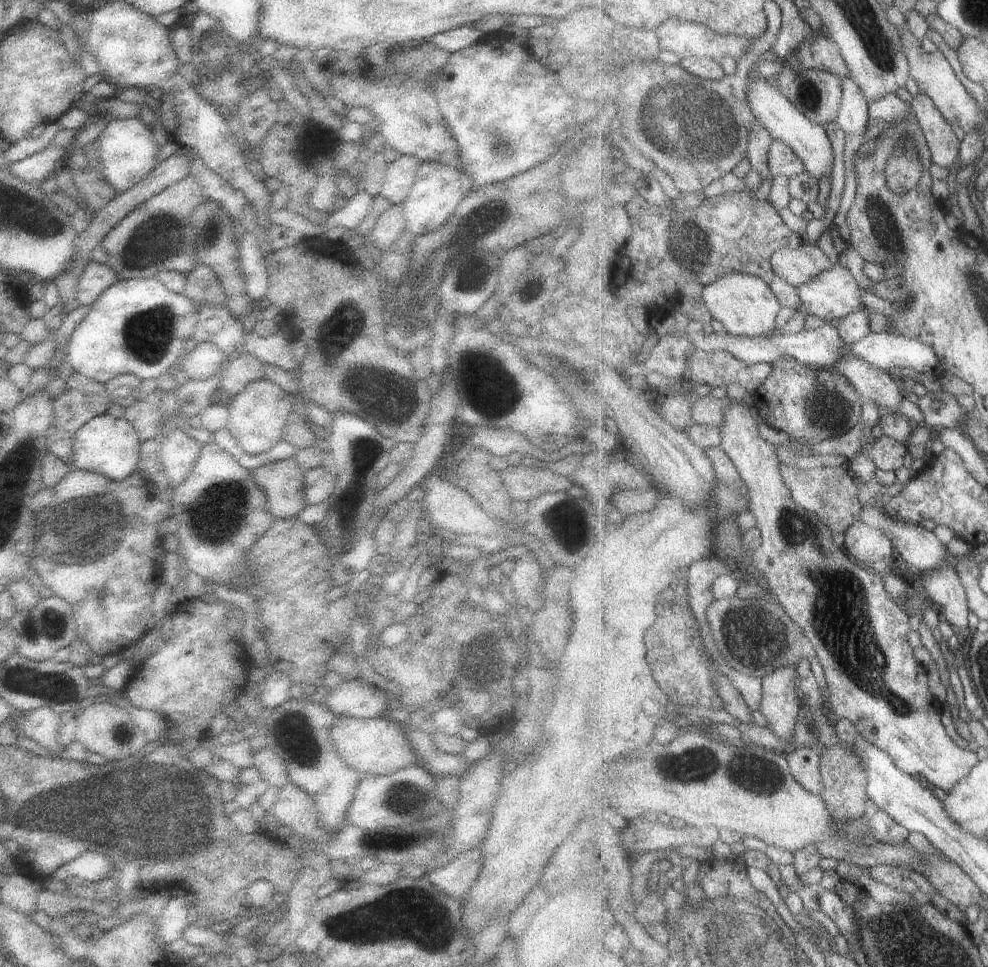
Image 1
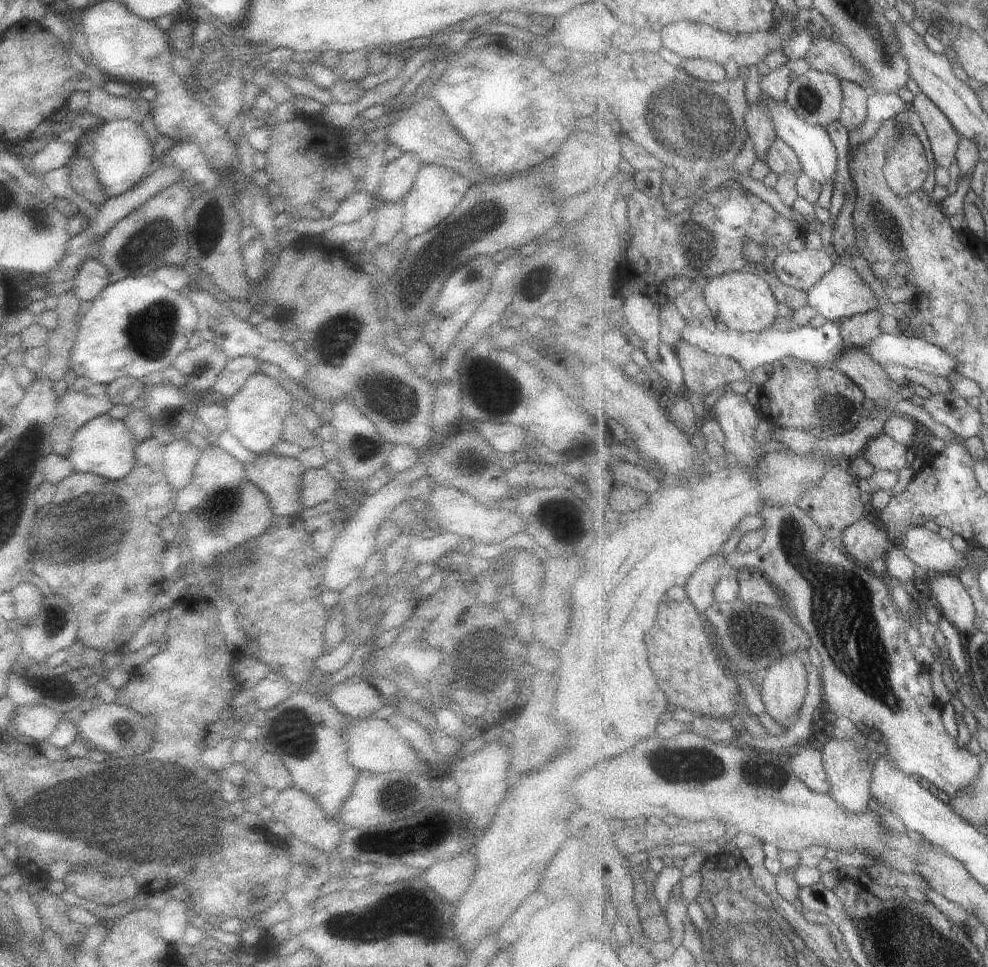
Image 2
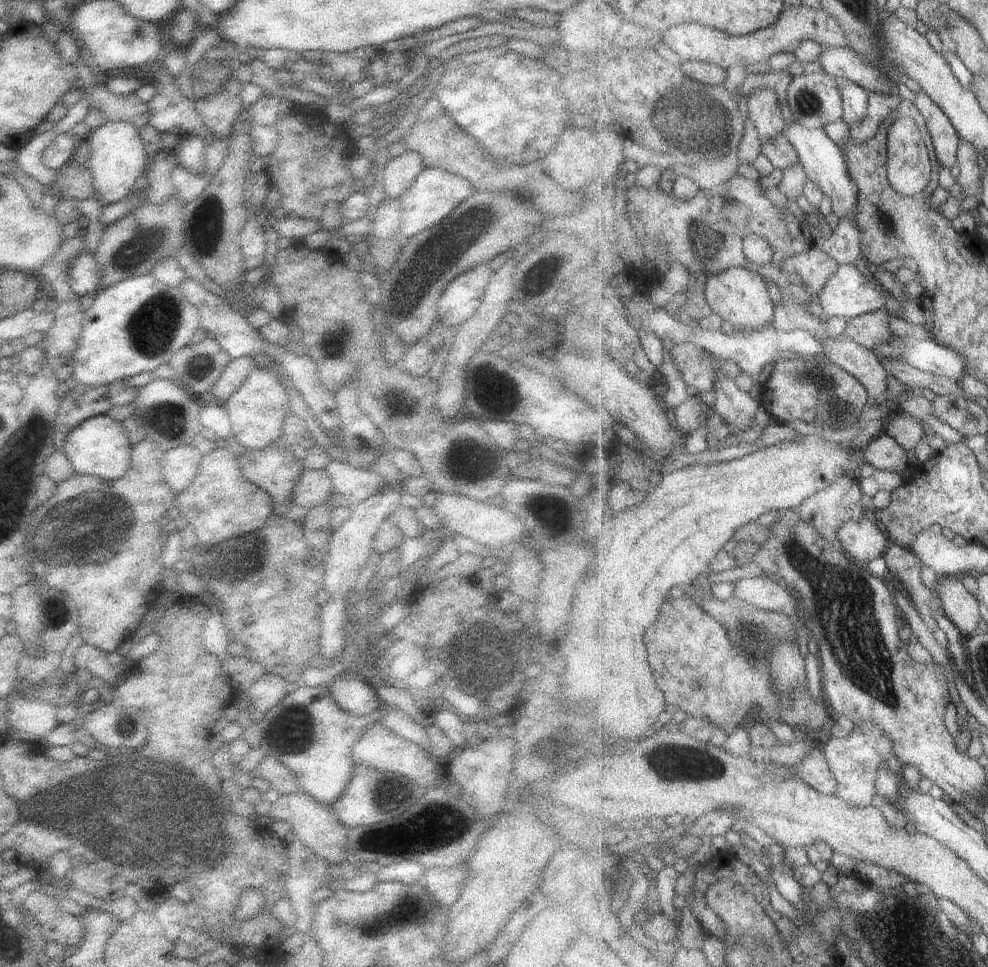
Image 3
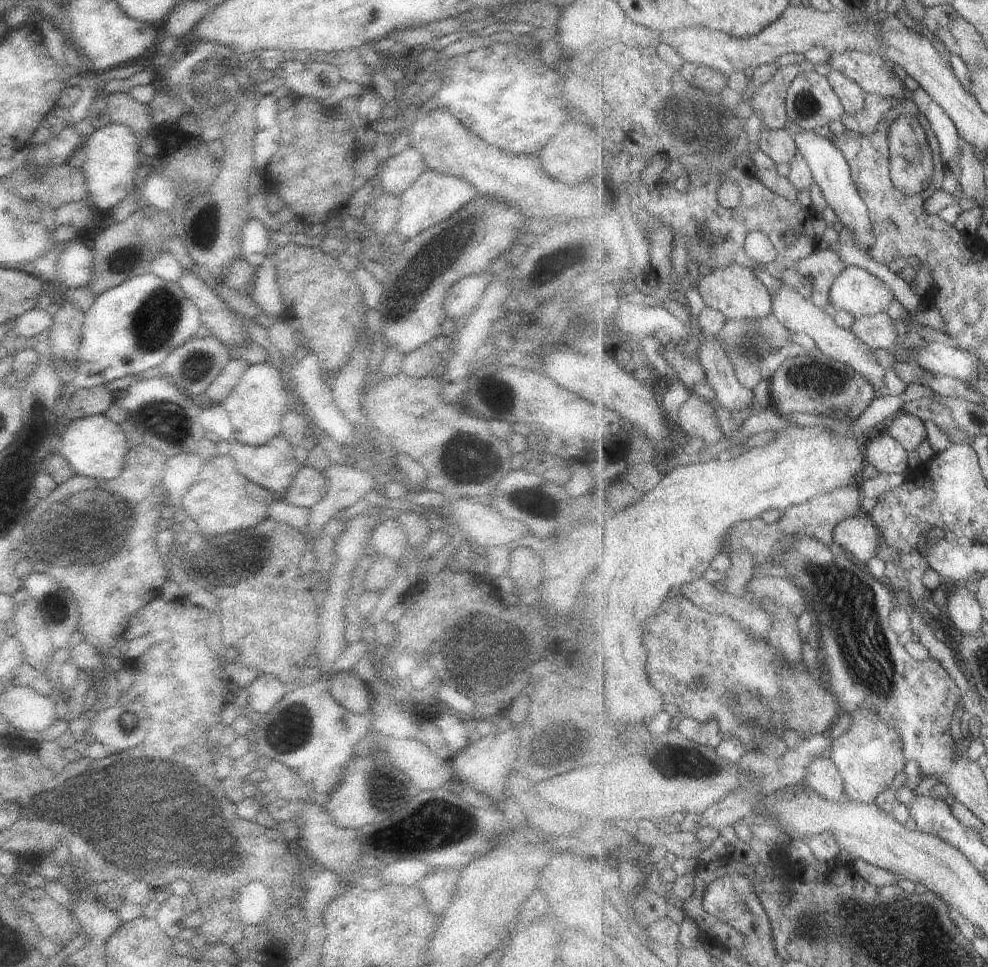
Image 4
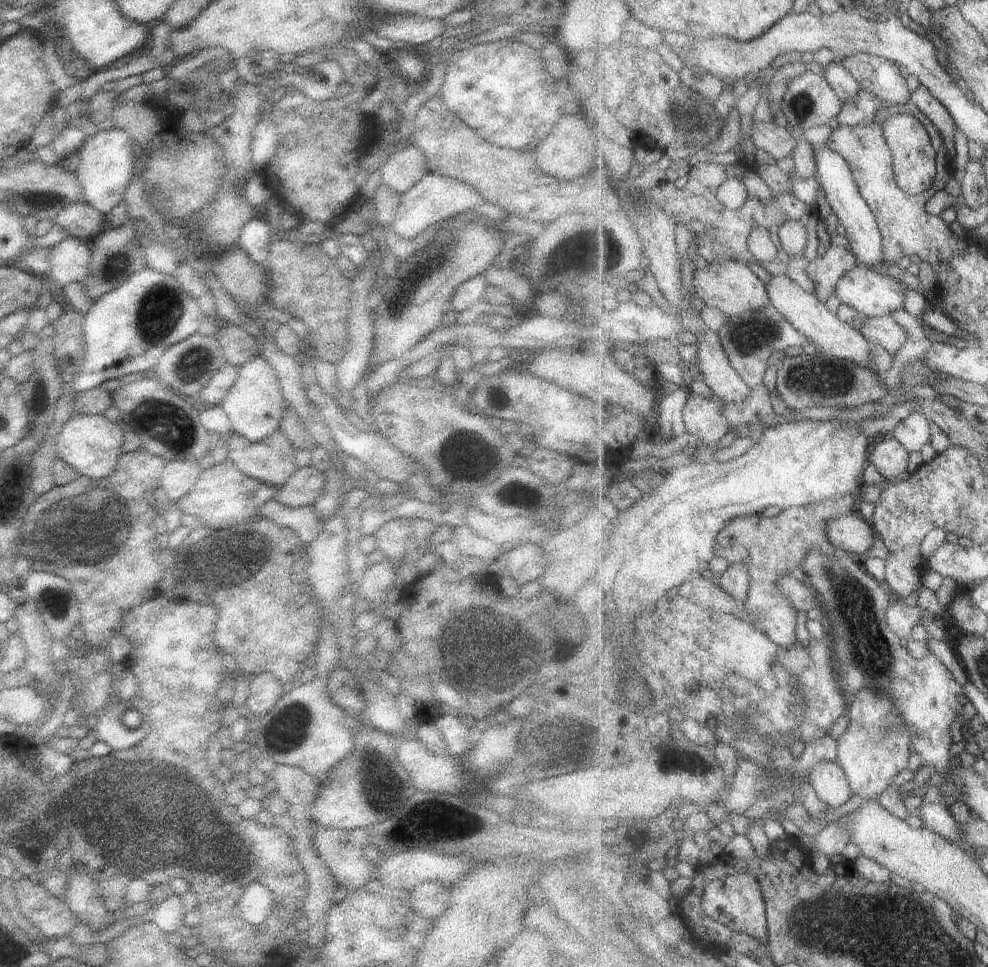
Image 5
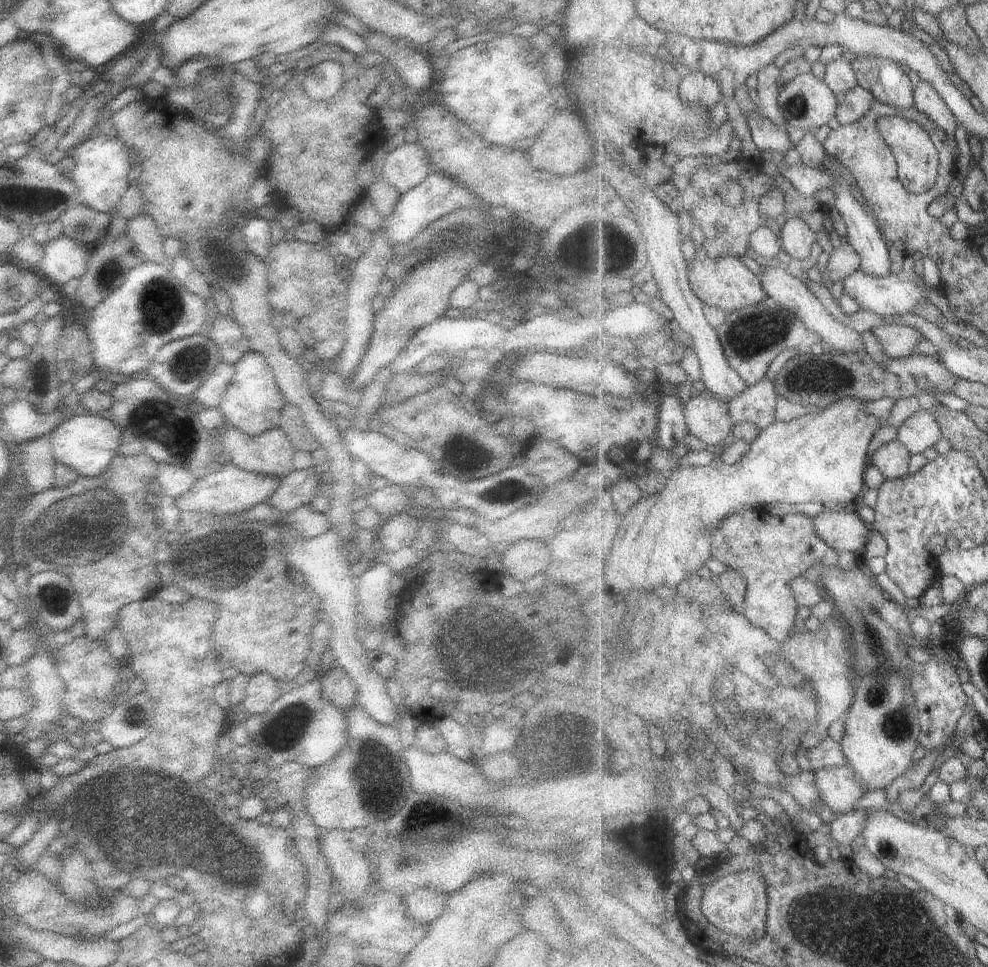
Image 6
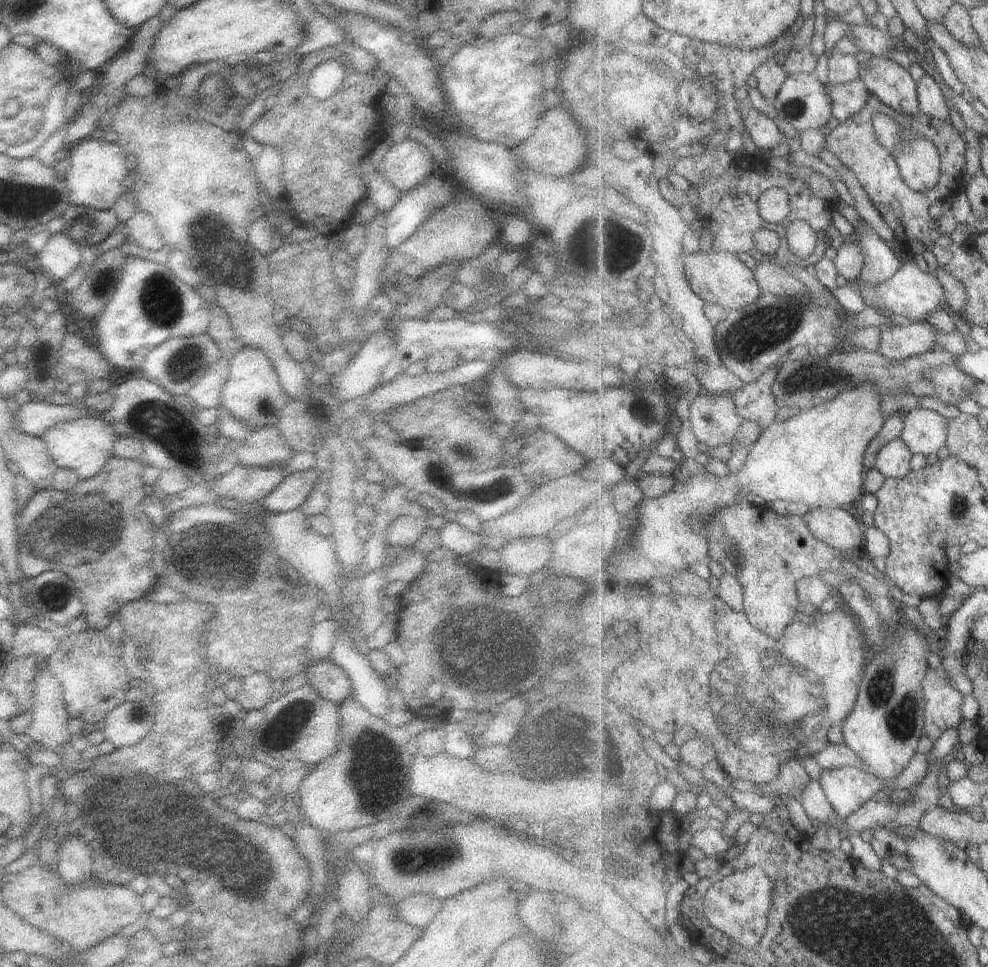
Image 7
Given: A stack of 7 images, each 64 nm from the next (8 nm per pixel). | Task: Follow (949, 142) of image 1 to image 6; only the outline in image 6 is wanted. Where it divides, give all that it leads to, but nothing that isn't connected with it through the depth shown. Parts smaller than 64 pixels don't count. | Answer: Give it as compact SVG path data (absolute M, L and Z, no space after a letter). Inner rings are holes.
M921 80L916 85L914 97L914 106L917 107L917 110L932 118L953 138L958 120L951 112L946 100L934 89L934 86L930 82Z

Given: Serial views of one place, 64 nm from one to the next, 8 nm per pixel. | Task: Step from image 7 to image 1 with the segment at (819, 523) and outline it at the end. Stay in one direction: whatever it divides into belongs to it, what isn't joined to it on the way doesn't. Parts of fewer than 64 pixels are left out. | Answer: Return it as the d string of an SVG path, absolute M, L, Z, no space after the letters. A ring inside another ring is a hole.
M857 522L843 533L843 548L862 564L871 566L878 560L895 555L892 538L880 528Z

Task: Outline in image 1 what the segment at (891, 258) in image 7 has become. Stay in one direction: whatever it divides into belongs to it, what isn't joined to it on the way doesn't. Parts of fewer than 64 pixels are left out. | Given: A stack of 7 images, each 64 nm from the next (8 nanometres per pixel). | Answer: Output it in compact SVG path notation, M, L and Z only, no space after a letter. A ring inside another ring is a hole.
M757 74L756 77L750 76L750 80L753 83L749 86L749 89L746 87L746 95L755 119L759 119L775 139L782 140L799 155L799 158L804 162L805 171L809 175L813 175L817 179L825 175L831 176L836 156L824 125L818 125L810 121L789 100L786 91L773 86L769 79Z

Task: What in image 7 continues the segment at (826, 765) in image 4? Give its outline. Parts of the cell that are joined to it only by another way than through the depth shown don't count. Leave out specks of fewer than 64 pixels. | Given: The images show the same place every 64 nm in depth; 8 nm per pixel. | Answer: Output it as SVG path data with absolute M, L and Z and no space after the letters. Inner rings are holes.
M857 767L824 769L819 780L827 798L842 817L859 810L877 790L889 788L891 783Z

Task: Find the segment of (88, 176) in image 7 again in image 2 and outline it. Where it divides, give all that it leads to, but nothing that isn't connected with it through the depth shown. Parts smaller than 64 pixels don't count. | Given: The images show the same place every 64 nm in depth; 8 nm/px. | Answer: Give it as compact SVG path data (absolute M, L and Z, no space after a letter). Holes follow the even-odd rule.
M129 119L103 122L96 130L92 140L94 153L88 157L105 196L115 198L133 188L144 178L148 167L154 164L155 160L151 143L152 141L145 137L141 127Z

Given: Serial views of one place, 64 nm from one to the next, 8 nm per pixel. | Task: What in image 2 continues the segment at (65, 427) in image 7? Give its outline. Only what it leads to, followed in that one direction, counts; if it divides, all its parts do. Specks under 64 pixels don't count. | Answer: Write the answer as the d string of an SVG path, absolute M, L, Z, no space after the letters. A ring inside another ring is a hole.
M103 413L88 420L73 433L67 458L74 471L93 473L115 482L121 480L133 468L135 445L132 434L124 422Z

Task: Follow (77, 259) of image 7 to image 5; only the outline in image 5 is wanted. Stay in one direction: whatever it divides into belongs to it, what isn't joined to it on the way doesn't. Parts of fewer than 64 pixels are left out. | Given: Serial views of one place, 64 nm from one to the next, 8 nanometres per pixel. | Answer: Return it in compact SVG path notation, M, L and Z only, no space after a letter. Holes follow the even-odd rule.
M67 236L59 244L52 247L49 252L49 277L53 279L56 292L70 283L82 282L83 278L89 274L90 251L87 250L83 242L79 239Z

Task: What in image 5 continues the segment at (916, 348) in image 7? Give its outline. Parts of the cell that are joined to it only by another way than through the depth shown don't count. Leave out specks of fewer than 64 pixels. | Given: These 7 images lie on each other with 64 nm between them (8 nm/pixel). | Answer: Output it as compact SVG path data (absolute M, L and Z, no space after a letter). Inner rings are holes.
M889 314L863 318L859 332L867 338L872 347L881 346L891 356L900 352L901 346L910 340L907 330L897 324Z

